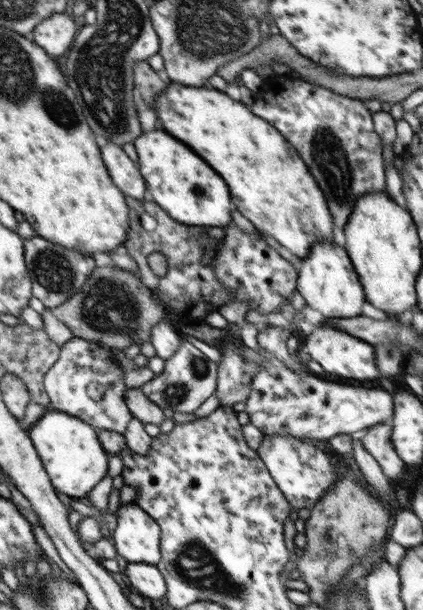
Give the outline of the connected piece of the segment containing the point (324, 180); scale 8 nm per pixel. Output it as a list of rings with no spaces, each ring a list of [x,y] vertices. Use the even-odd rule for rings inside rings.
[[[291,76],[271,77],[263,82],[259,91],[253,92],[253,98],[251,112],[271,123],[309,167],[309,172],[326,196],[327,208],[335,226],[343,228],[348,223],[359,197],[374,192],[386,192],[383,146],[375,133],[372,113],[367,109],[366,102],[336,94],[326,87]]]

